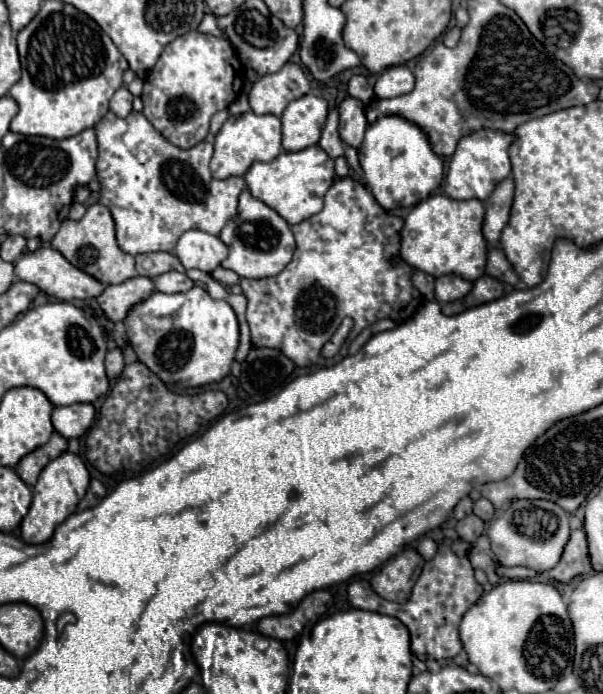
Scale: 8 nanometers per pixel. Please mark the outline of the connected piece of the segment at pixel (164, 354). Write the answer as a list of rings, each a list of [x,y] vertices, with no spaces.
[[[203,287],[173,295],[153,291],[147,299],[129,309],[123,323],[137,359],[163,383],[186,383],[189,387],[199,388],[219,383],[231,371],[239,345],[235,311],[227,301],[211,299]]]

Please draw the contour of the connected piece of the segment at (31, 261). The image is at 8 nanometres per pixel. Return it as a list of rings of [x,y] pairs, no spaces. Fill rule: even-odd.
[[[39,247],[35,251],[25,251],[17,261],[15,261],[15,275],[21,279],[21,281],[27,281],[27,283],[33,283],[37,285],[43,293],[47,293],[49,297],[55,297],[59,301],[73,301],[73,299],[95,299],[101,291],[103,291],[103,285],[93,279],[91,275],[83,273],[81,269],[73,267],[57,249],[53,247]]]

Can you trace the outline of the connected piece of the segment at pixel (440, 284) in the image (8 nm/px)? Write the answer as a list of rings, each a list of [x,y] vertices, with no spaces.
[[[443,275],[435,279],[435,301],[449,303],[455,299],[465,297],[471,291],[471,283],[457,277],[457,275]]]

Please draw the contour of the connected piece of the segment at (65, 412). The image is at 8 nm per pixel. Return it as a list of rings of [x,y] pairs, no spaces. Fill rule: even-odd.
[[[75,403],[67,407],[55,407],[51,413],[53,427],[59,435],[73,439],[81,437],[95,419],[95,407],[91,403]]]

